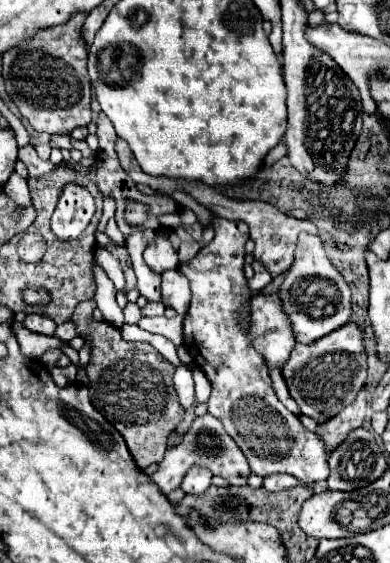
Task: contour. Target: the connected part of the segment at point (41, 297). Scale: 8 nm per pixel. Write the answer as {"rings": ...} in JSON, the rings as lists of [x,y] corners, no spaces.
{"rings":[[[25,290],[25,302],[31,302],[31,304],[47,304],[49,302],[49,296],[47,296],[47,292],[45,290]]]}

